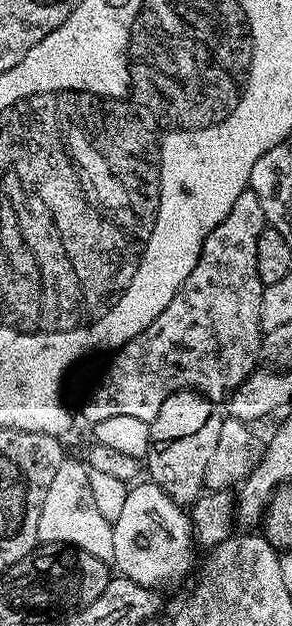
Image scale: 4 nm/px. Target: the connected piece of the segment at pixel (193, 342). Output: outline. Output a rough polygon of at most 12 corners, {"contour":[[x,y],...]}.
{"contour":[[249,189],[161,317],[83,403],[151,424],[193,390],[223,401],[261,359]]}

